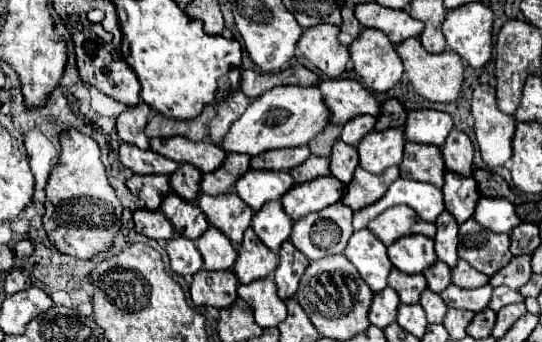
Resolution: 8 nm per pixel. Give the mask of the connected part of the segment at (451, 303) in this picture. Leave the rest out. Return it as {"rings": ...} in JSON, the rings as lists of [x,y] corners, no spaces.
{"rings":[[[449,285],[439,295],[441,295],[441,299],[445,301],[447,307],[467,309],[467,311],[479,313],[489,305],[491,293],[493,293],[491,285],[483,285],[483,287],[477,287],[477,289],[463,289],[463,287],[457,287],[457,285]]]}

